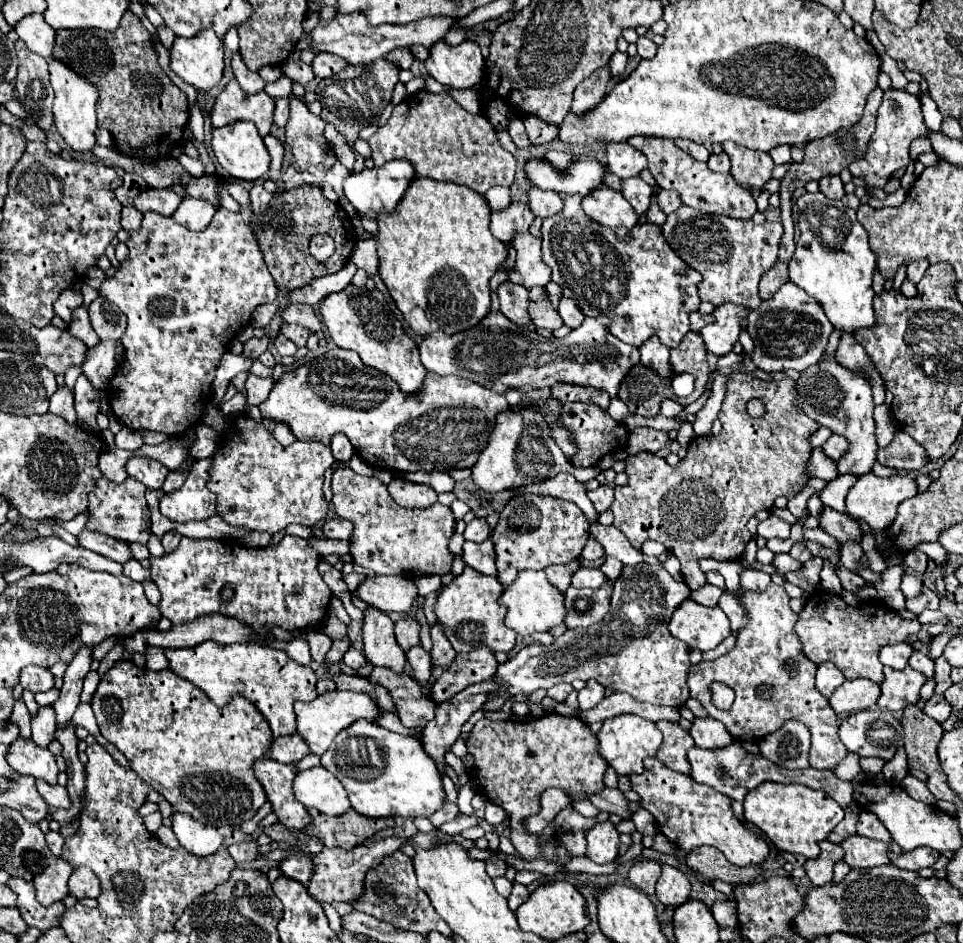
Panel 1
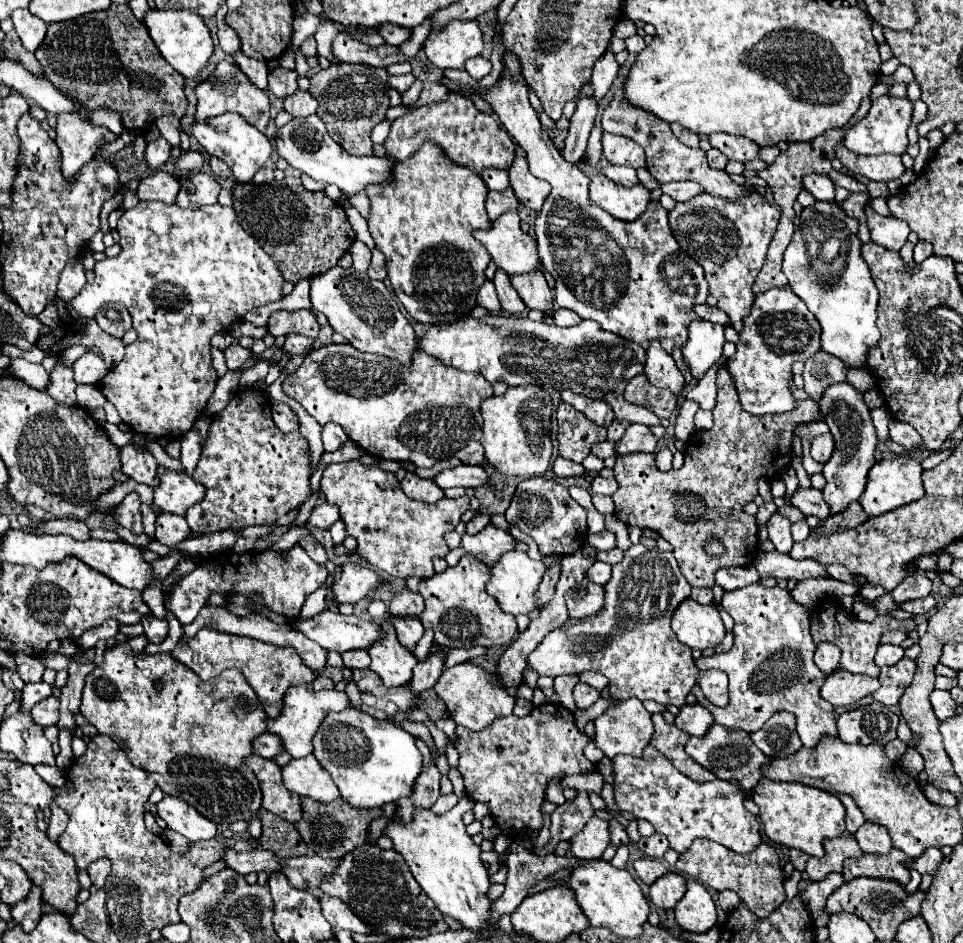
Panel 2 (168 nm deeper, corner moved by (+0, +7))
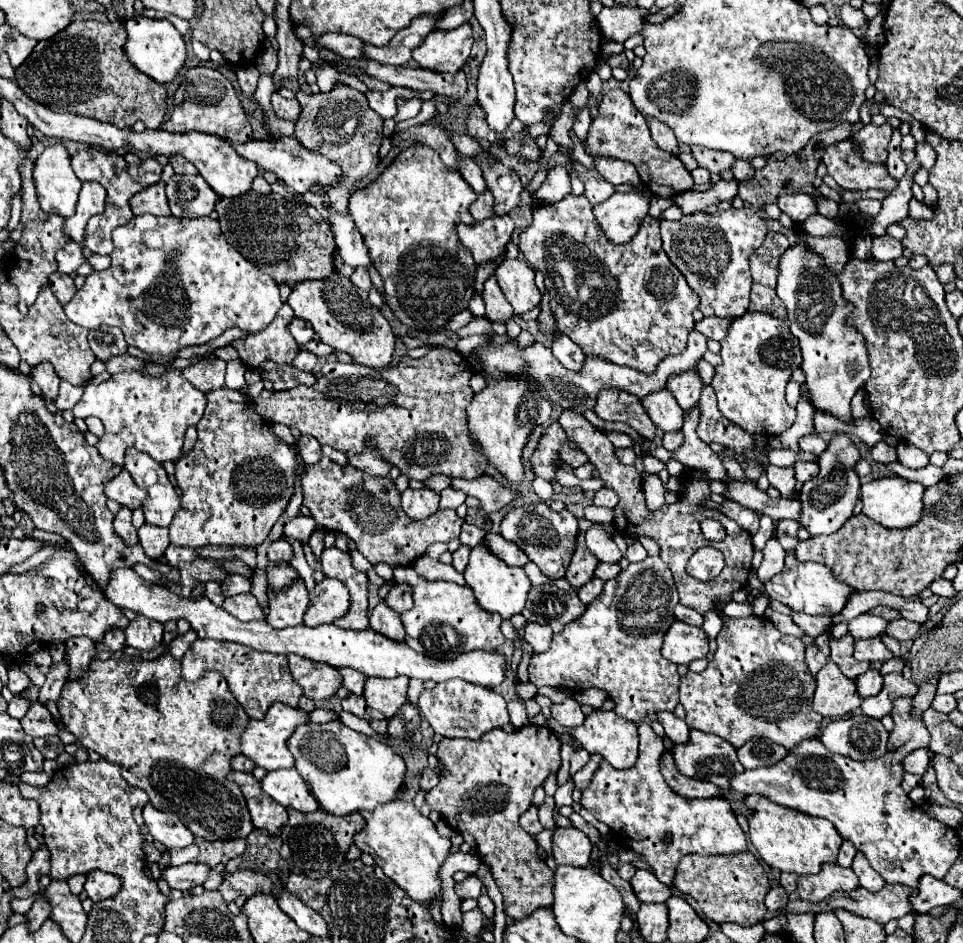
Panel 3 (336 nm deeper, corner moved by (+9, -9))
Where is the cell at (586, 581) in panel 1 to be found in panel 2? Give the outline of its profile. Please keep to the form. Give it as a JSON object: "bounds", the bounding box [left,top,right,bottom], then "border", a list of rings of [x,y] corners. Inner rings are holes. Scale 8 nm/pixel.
{"bounds":[585,560,611,584],"border":[[[599,560],[585,574],[585,578],[593,580],[595,584],[607,584],[609,576],[611,576],[611,566],[605,564],[605,562],[599,562]]]}

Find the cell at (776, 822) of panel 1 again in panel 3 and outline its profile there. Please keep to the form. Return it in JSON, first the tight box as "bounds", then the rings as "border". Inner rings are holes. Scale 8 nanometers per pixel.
{"bounds":[744,796,842,876],"border":[[[748,796],[744,804],[752,810],[752,814],[748,814],[750,842],[768,866],[778,868],[780,872],[792,872],[802,876],[818,874],[824,862],[836,862],[842,838],[828,820],[814,818],[792,808],[788,810],[786,806],[776,806],[764,796]]]}

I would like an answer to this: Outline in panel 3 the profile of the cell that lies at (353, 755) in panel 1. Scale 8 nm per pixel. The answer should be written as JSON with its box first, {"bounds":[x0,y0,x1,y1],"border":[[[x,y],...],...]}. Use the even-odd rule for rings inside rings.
{"bounds":[286,720,406,816],"border":[[[340,720],[324,724],[300,724],[286,744],[296,760],[296,770],[310,786],[316,802],[324,812],[334,816],[374,810],[376,806],[394,800],[404,780],[406,764],[396,752],[370,736],[354,732]]]}

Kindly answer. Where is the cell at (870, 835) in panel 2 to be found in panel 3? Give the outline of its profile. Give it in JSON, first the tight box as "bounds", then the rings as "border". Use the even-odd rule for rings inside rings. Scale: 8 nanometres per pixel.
{"bounds":[852,852,884,892],"border":[[[860,852],[854,858],[852,870],[856,872],[856,876],[860,878],[860,886],[870,890],[870,892],[878,892],[880,888],[884,888],[884,880],[882,876],[868,864],[868,860],[864,860],[864,856],[860,856]]]}

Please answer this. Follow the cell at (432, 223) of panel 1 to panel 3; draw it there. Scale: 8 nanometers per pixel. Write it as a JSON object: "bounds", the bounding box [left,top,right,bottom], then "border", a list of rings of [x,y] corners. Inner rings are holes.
{"bounds":[348,144,476,330],"border":[[[412,144],[394,158],[394,162],[366,188],[352,192],[348,212],[352,214],[358,232],[370,250],[374,268],[380,272],[386,288],[386,304],[392,308],[396,318],[416,330],[426,326],[442,326],[454,314],[462,312],[474,296],[474,274],[476,262],[472,254],[460,244],[456,236],[456,224],[474,224],[468,208],[476,200],[472,186],[450,170],[438,156],[436,150],[424,144]]]}

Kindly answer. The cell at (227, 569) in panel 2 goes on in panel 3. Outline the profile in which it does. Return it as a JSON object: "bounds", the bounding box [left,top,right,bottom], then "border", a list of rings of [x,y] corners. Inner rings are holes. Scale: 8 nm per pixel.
{"bounds":[268,580,308,628],"border":[[[302,580],[294,584],[292,588],[276,594],[268,594],[270,598],[270,614],[268,622],[274,628],[288,628],[302,624],[302,616],[308,608],[308,592]]]}

